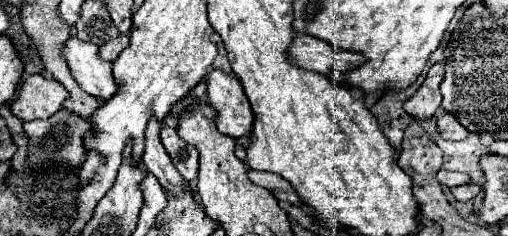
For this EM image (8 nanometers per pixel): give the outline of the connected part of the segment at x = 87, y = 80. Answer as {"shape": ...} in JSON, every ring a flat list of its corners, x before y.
{"shape":[[71,37,65,41,61,55,69,65,73,79,81,85,85,93,99,99,109,99,111,95,115,95,117,85,111,73,111,63,99,59,95,45]]}

